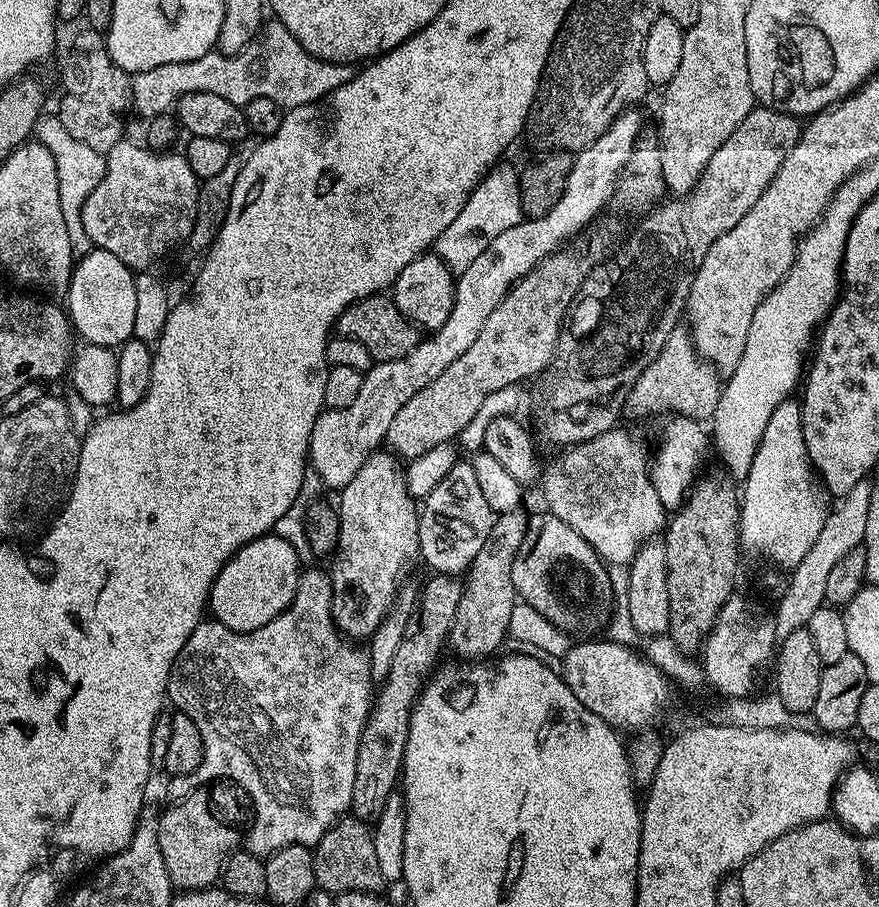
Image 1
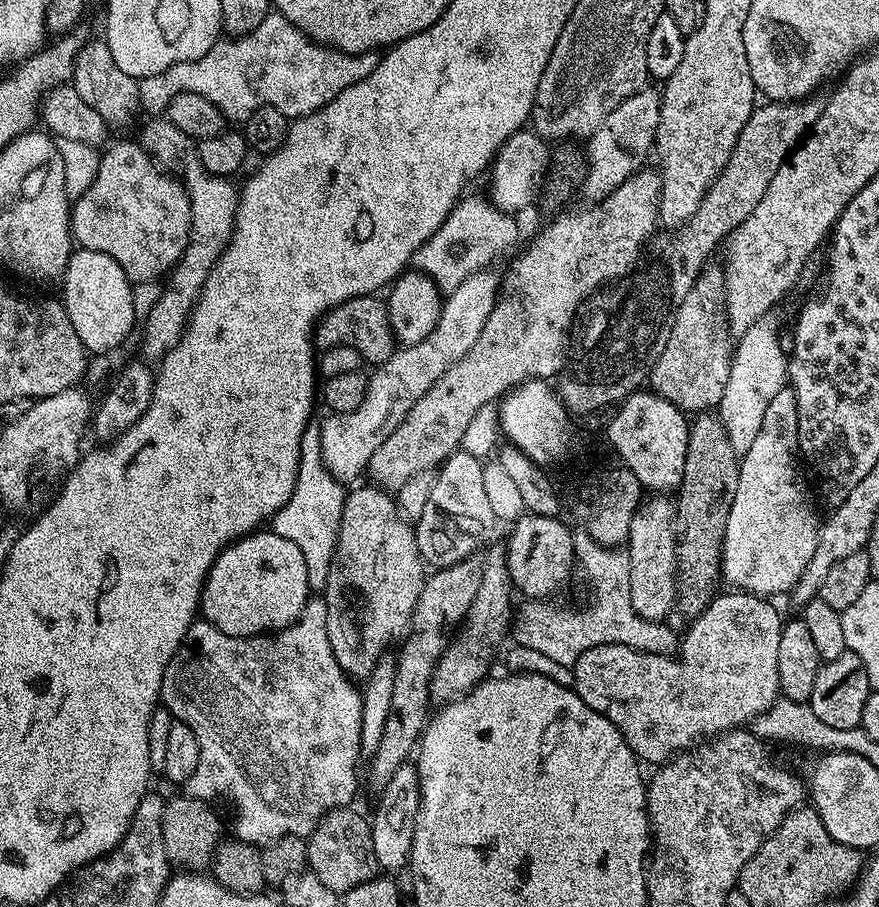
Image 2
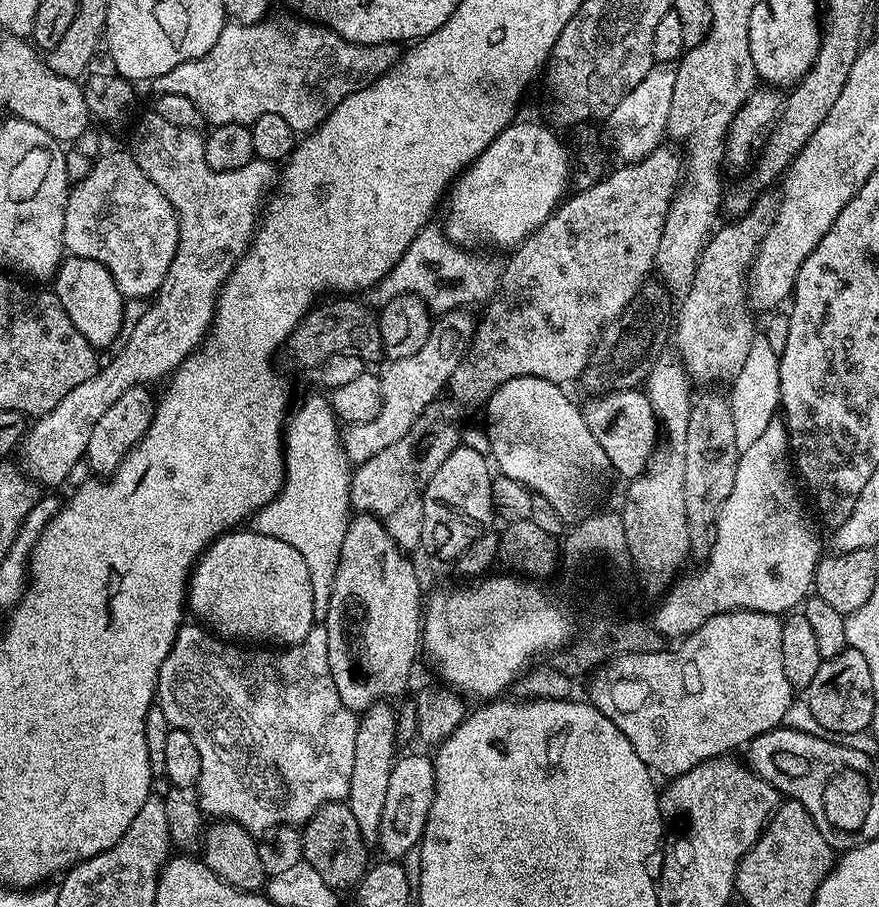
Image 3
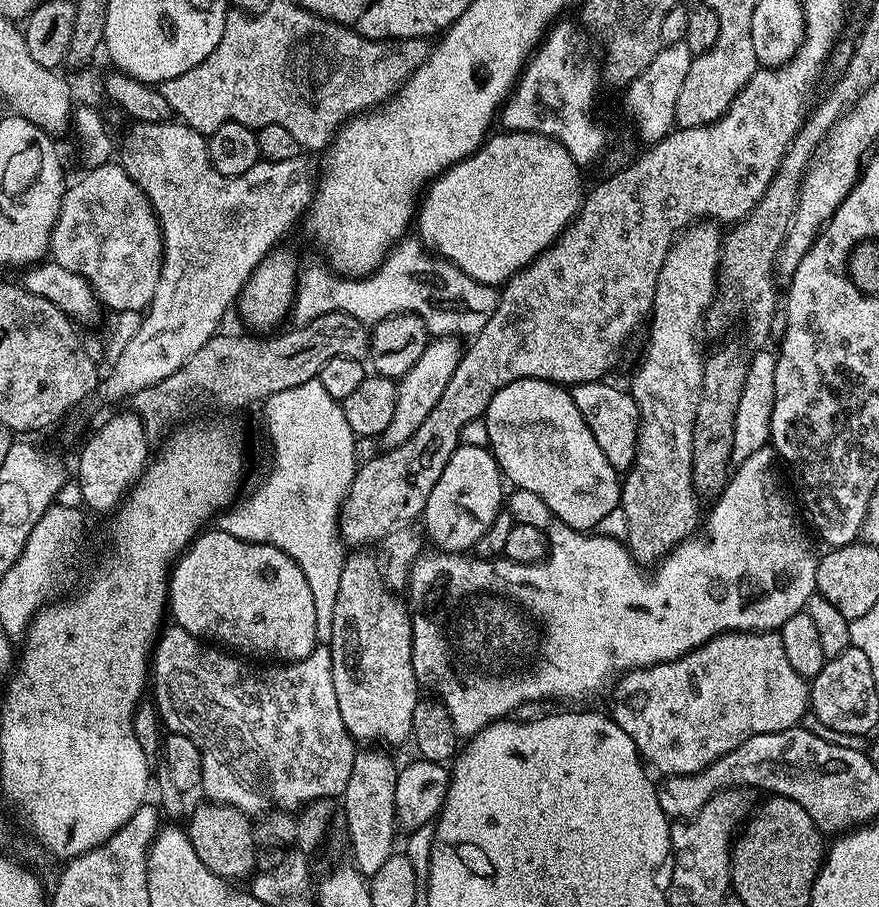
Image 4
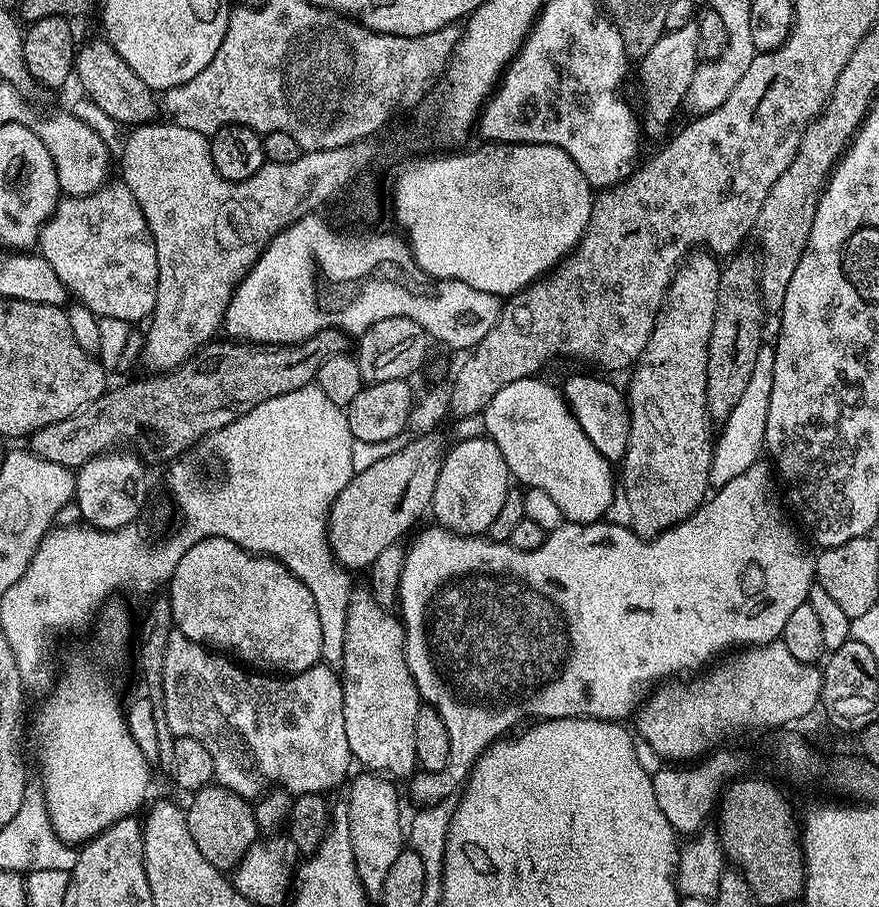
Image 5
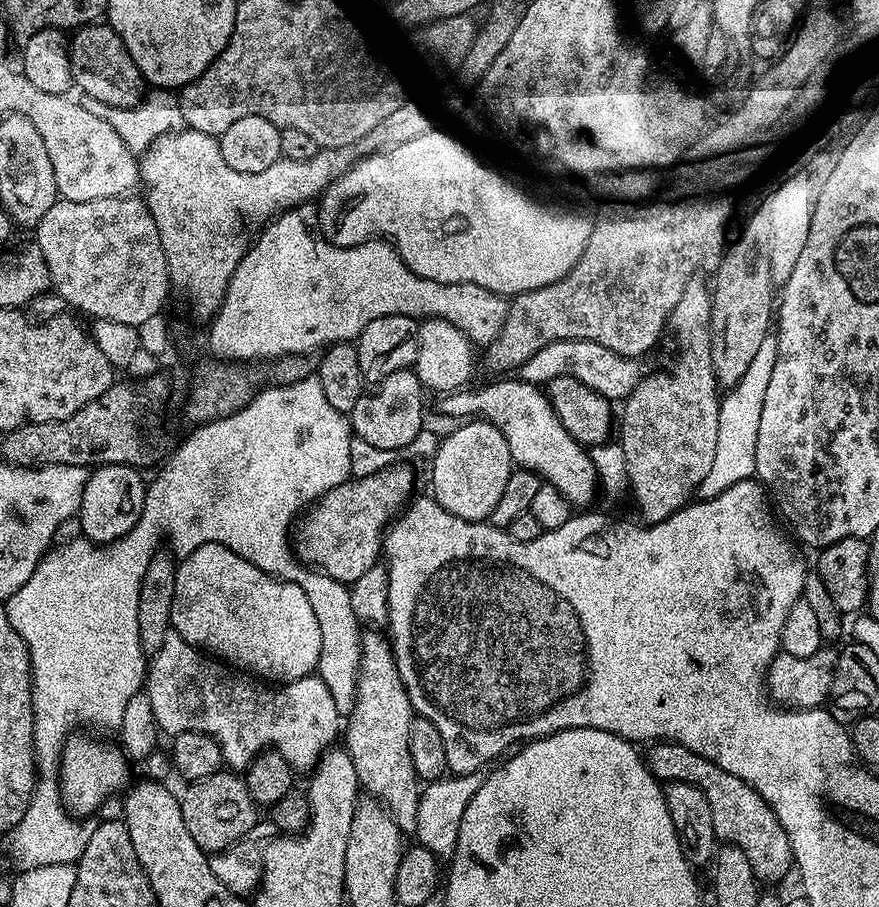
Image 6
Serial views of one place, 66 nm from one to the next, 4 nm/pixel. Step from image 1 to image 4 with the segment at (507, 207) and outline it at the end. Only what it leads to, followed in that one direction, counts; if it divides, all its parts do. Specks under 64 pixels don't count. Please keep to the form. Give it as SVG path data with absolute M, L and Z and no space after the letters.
M405 238L385 256L380 267L375 272L369 272L367 276L342 276L339 272L333 272L327 263L308 264L299 269L296 277L296 299L292 302L291 319L297 325L310 322L322 314L331 312L345 312L354 318L358 318L365 326L374 326L379 320L385 320L387 316L396 316L399 312L413 312L420 316L433 337L455 336L457 338L471 338L477 336L490 322L494 310L500 301L500 292L493 285L480 284L470 274L466 274L458 266L451 264L449 260L437 258L431 251L425 249L419 239Z

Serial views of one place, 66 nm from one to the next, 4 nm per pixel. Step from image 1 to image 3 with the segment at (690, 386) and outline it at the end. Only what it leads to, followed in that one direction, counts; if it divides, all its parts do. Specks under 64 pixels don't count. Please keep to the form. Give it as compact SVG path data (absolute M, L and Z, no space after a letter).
M768 194L761 195L745 216L733 219L728 222L732 224L726 225L725 228L717 227L708 243L704 245L694 282L683 295L684 302L680 306L680 314L674 318L674 344L676 340L676 348L680 351L678 359L697 385L711 385L708 384L711 380L731 381L738 374L738 370L742 370L742 362L746 362L746 354L757 335L756 324L752 321L754 312L746 295L746 277L748 269L752 266L752 259L756 257L756 250L776 216L776 206L777 201L773 197L771 200Z

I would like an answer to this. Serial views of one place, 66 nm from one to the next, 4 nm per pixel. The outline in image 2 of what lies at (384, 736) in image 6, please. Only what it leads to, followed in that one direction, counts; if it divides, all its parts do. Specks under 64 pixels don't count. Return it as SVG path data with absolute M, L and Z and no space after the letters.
M353 487L344 497L342 522L336 539L336 559L332 561L326 586L322 590L330 650L341 671L349 678L367 678L371 675L376 661L389 651L392 643L395 645L407 633L418 594L426 579L426 565L418 550L413 525L401 515L397 501L385 489L367 487Z

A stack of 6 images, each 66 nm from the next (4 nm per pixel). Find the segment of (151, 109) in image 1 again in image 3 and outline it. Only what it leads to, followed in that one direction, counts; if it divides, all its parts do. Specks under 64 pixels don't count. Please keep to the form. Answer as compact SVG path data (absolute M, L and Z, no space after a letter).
M269 14L264 19L259 20L257 24L225 23L222 34L218 34L218 42L214 42L214 46L210 46L210 50L206 55L202 58L182 62L182 66L174 66L174 70L170 70L170 74L162 74L156 80L151 81L150 88L153 88L153 93L162 96L166 94L182 94L182 98L190 98L190 102L194 102L194 106L198 106L198 110L204 115L205 121L212 126L218 124L246 124L251 126L255 120L262 118L262 114L282 114L282 119L285 122L290 122L290 126L296 133L307 134L315 130L331 114L334 106L338 106L338 102L342 102L342 98L354 94L358 89L363 88L365 84L375 80L377 76L381 76L383 72L393 68L402 55L401 49L396 44L355 44L346 38L342 38L324 24L313 24L312 21L295 14L287 15L275 16L275 14Z

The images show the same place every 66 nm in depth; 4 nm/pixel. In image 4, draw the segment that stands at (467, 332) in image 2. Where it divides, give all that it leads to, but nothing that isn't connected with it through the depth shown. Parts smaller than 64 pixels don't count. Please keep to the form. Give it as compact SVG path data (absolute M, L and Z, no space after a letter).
M437 336L429 339L426 350L422 350L422 358L406 370L404 376L399 377L396 386L396 405L394 406L394 418L390 418L390 426L386 426L382 437L385 449L397 448L422 422L426 422L426 414L438 406L438 398L442 398L442 390L450 383L450 378L460 361L462 344L455 336Z

